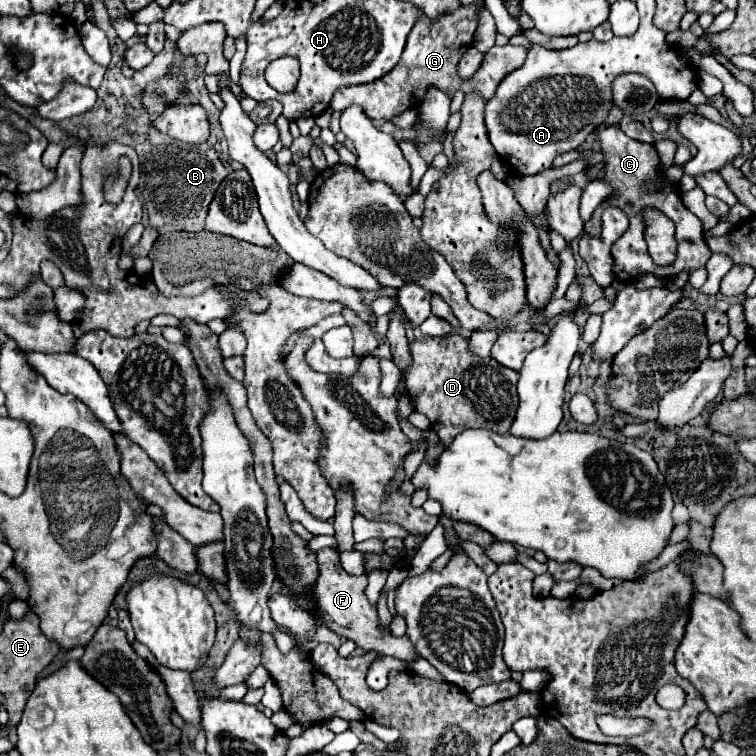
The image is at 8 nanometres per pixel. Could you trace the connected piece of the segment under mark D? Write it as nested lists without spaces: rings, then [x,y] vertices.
[[[446,335],[446,337],[422,337],[414,339],[410,343],[412,351],[412,367],[406,371],[406,389],[414,397],[416,411],[424,413],[432,429],[438,433],[438,437],[448,445],[462,429],[466,427],[486,427],[496,433],[506,433],[514,421],[516,407],[518,407],[518,395],[516,395],[516,383],[518,383],[518,371],[506,369],[492,357],[476,357],[468,353],[468,339],[460,335]]]

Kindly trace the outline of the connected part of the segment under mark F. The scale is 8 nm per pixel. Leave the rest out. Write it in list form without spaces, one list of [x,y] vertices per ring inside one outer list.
[[[332,547],[320,549],[318,551],[318,579],[314,581],[312,589],[310,589],[310,597],[314,599],[314,607],[316,607],[316,615],[318,619],[336,635],[352,639],[358,647],[362,647],[364,651],[376,651],[380,655],[392,655],[396,659],[402,661],[412,661],[416,657],[414,645],[410,643],[410,639],[404,637],[394,637],[388,635],[380,629],[378,625],[378,615],[376,615],[376,607],[368,603],[364,589],[368,585],[366,575],[354,577],[346,571],[342,571],[342,565],[338,563],[338,551]]]

